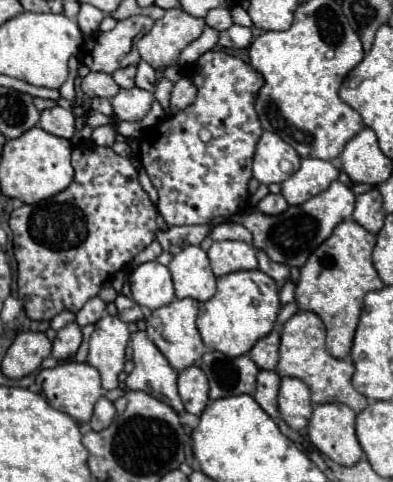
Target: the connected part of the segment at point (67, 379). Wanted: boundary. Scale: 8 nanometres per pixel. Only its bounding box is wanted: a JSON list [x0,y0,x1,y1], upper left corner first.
[37,362,103,422]

